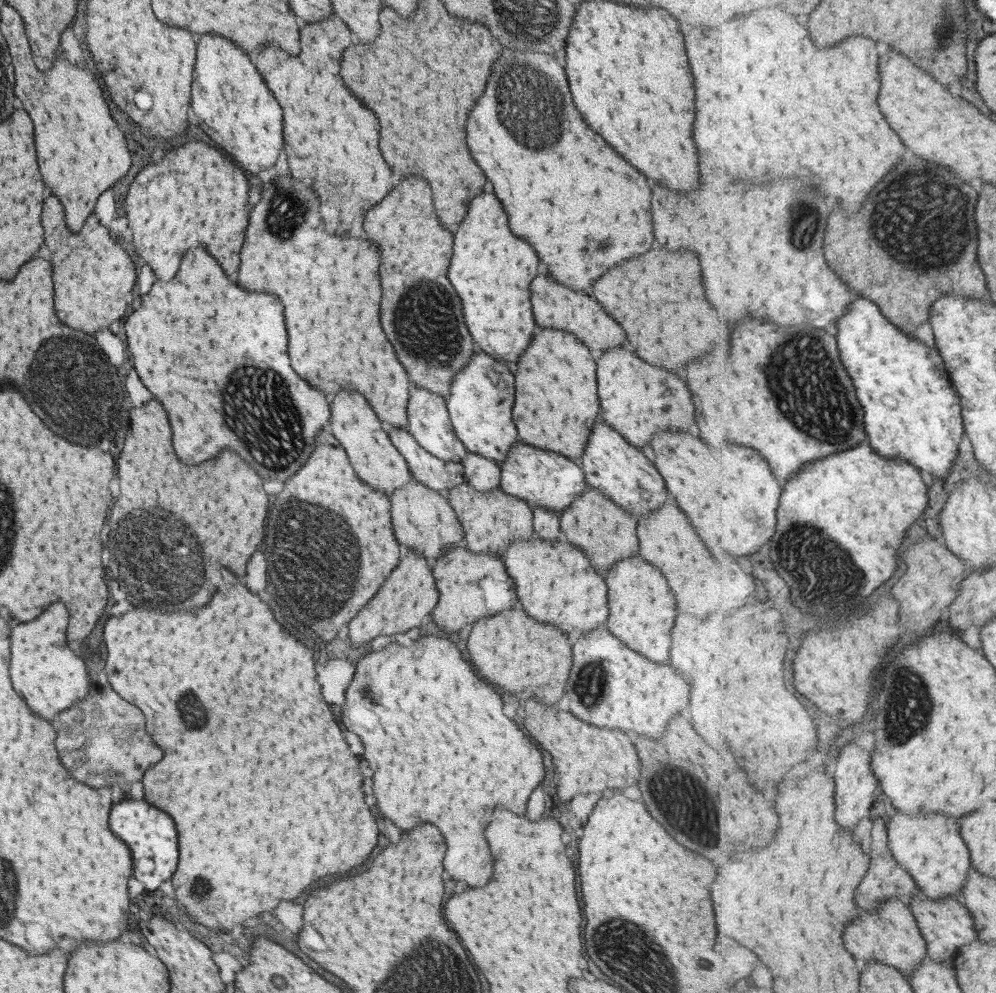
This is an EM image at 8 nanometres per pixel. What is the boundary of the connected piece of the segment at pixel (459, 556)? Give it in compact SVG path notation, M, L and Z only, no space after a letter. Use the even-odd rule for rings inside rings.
M464 544L447 549L441 554L442 558L436 560L432 572L434 572L434 578L436 578L438 592L440 592L440 600L437 602L438 606L434 608L434 622L444 632L460 632L468 624L474 624L481 618L498 614L498 612L508 610L508 608L514 606L514 602L516 602L516 588L514 588L514 582L510 580L510 576L506 574L502 554L494 552L472 552Z

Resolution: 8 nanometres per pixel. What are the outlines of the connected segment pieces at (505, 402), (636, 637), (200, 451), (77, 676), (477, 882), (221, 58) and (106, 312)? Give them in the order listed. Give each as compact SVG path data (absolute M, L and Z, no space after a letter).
M474 344L476 354L472 362L451 382L451 395L447 399L447 411L455 433L469 452L475 452L501 464L508 451L518 441L517 428L512 420L514 406L514 376L504 364L484 354Z
M638 556L618 562L606 576L608 584L608 630L628 648L646 656L652 662L668 664L670 630L676 620L676 598L668 588L658 568L640 560Z
M190 250L182 258L182 268L178 270L178 276L174 276L174 280L168 280L168 282L156 282L152 286L152 290L144 296L142 306L126 322L126 334L128 334L128 338L126 338L128 348L130 348L132 358L134 358L134 368L136 368L138 376L140 376L142 384L156 396L156 400L168 412L172 432L174 432L174 450L176 450L178 458L184 464L202 464L202 462L206 462L210 458L216 458L224 448L232 448L264 480L268 478L268 480L282 480L282 482L292 478L306 464L306 458L310 458L310 452L314 450L314 438L316 438L318 430L322 430L330 420L330 410L328 410L328 402L326 402L324 394L314 390L314 388L308 388L308 384L304 380L300 380L296 376L296 372L290 368L288 338L286 338L286 328L284 328L282 304L280 304L278 296L242 292L236 284L232 284L226 278L224 270L220 270L220 264L210 254L206 254L204 250Z
M54 602L36 620L12 628L10 634L10 678L14 690L26 700L32 712L46 720L84 699L89 693L92 677L80 656L76 656L66 642L68 612L66 606Z
M424 636L418 638L412 646L401 646L398 644L390 644L386 646L386 650L382 652L370 652L368 656L364 656L358 666L356 666L356 674L354 680L350 682L350 688L346 692L346 704L344 704L344 726L348 730L352 730L354 734L360 736L362 744L364 744L364 758L368 760L370 770L374 772L372 782L374 782L374 796L378 802L378 808L382 812L384 818L388 818L390 822L394 822L398 828L402 830L412 830L416 828L420 822L430 822L434 824L442 836L446 838L446 858L444 858L444 868L446 872L450 872L450 876L454 876L452 880L464 880L470 888L480 888L486 886L490 876L492 876L492 856L488 850L488 842L484 838L484 830L490 822L490 814L494 812L494 808L498 804L506 804L504 808L508 808L510 812L524 816L526 814L526 802L530 798L530 794L534 792L534 788L544 780L544 764L542 764L542 754L538 752L538 748L530 742L530 738L516 726L512 724L512 720L508 716L504 716L502 712L502 700L500 694L494 692L494 688L490 688L488 684L484 684L476 672L470 668L470 664L462 658L460 650L444 640L444 638L434 638L434 636Z
M202 36L198 44L198 62L194 68L192 82L192 110L200 120L200 128L224 150L228 152L240 166L254 176L258 176L264 168L272 166L284 146L282 138L282 108L262 82L256 66L248 60L248 56L234 46L230 40L222 36Z
M50 196L44 204L42 226L46 232L46 246L52 252L54 272L54 306L60 322L70 328L94 334L120 320L126 312L126 294L136 284L136 270L132 258L110 240L108 228L98 224L93 212L84 223L80 234L70 234L64 222L64 210L56 196Z

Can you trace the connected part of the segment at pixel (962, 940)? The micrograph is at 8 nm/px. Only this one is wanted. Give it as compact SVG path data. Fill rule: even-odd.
M924 891L914 898L912 904L914 914L919 920L923 935L929 944L929 956L938 962L952 962L956 956L967 946L980 939L975 927L973 911L966 905L962 897L948 896L948 900L932 900Z

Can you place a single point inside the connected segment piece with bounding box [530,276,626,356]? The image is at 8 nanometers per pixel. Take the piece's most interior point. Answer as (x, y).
(554, 307)

